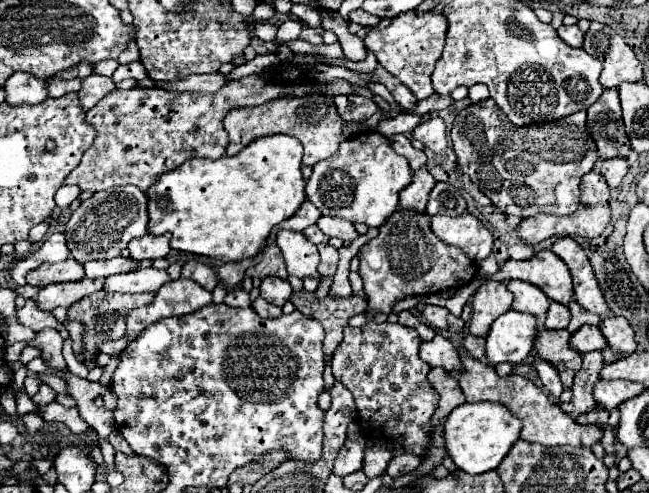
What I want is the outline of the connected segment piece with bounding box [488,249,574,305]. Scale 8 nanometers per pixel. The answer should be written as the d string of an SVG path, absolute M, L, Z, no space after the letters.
M540 251L528 261L506 261L494 275L488 275L492 281L520 279L540 287L552 301L568 305L572 299L572 277L568 267L552 251Z

